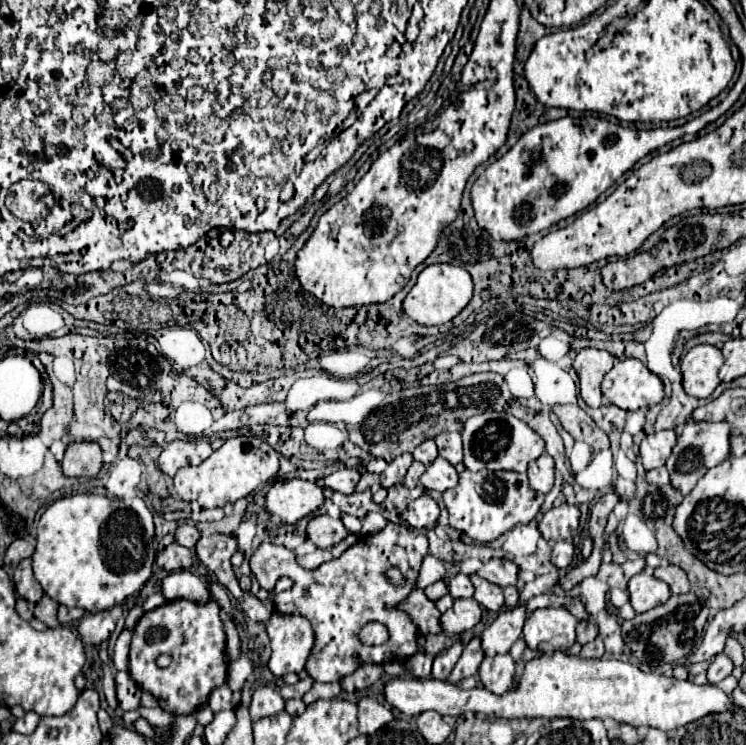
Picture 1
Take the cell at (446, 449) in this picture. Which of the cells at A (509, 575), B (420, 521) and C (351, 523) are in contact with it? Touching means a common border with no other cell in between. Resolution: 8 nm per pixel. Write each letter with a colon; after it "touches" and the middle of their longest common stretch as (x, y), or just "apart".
A: apart
B: apart
C: apart

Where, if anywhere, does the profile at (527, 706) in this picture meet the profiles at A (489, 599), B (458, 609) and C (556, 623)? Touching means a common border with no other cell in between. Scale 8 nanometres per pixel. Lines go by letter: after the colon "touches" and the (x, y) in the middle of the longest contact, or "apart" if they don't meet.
A: apart
B: apart
C: touches (553, 651)

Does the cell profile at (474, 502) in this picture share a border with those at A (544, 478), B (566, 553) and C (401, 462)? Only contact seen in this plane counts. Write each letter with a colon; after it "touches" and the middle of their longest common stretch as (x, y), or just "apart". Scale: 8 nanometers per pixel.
A: touches (532, 488)
B: apart
C: apart

